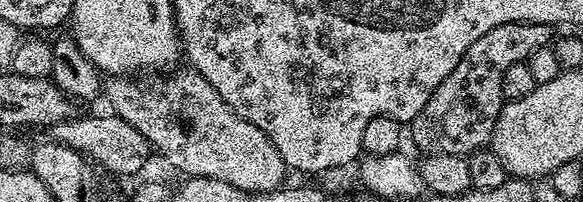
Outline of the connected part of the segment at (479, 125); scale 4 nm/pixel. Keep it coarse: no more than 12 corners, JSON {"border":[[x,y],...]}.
{"border":[[553,27],[490,28],[410,123],[421,155],[492,141],[502,76]]}

